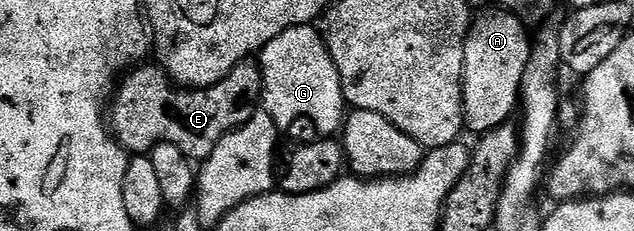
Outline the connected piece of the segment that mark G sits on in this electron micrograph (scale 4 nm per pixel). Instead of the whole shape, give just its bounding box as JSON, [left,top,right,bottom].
[259,26,346,134]

